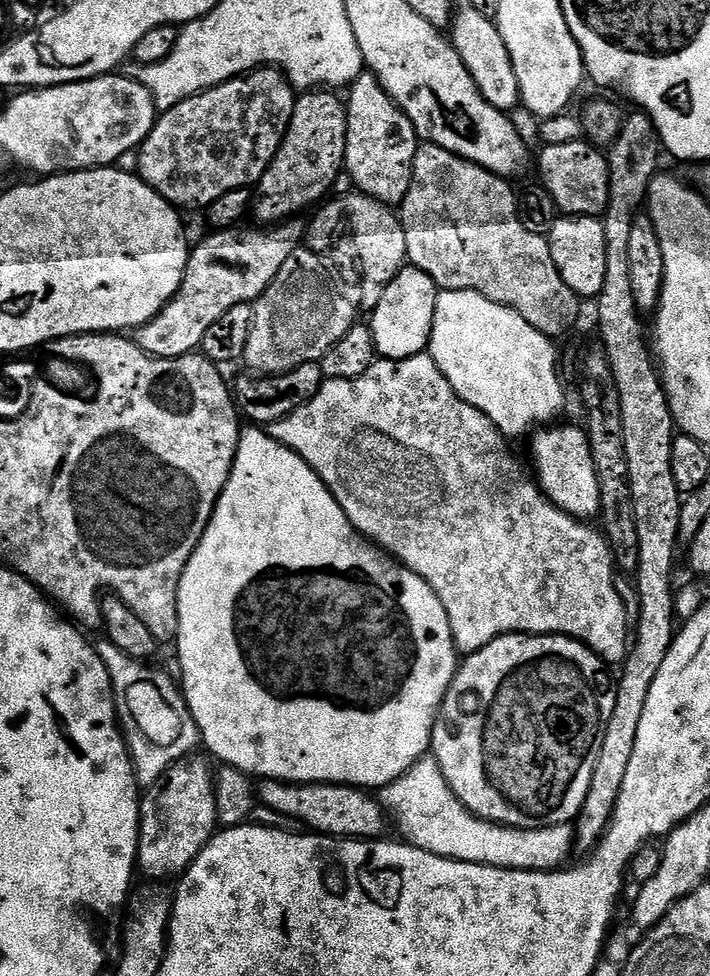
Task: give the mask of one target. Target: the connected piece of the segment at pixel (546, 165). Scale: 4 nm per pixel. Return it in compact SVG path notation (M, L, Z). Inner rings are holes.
M581 138L541 147L539 183L554 198L565 216L603 217L610 194L610 170L607 155L597 145Z

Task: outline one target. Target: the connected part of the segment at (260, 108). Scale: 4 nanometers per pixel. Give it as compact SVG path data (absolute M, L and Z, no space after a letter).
M257 68L246 76L236 76L196 96L178 102L157 119L150 134L136 152L136 172L160 197L177 210L200 208L207 210L222 194L230 190L252 188L274 162L284 141L290 118L294 114L297 89L276 68Z

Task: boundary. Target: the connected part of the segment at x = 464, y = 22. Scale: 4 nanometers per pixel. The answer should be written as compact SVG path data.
M461 7L452 17L450 39L466 70L470 70L470 78L474 78L482 98L499 112L515 113L515 108L521 107L518 74L514 74L510 50L506 50L506 42L496 27L495 19L478 14L478 10L473 8Z

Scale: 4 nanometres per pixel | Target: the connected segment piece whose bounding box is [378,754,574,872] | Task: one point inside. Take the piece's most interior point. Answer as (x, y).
(430, 816)

